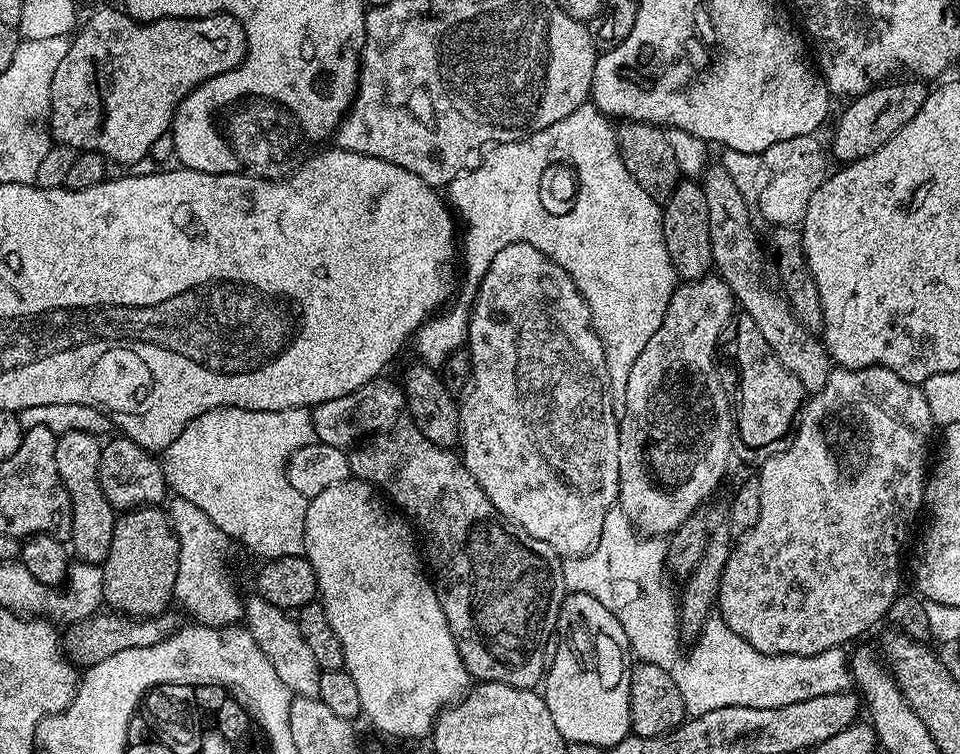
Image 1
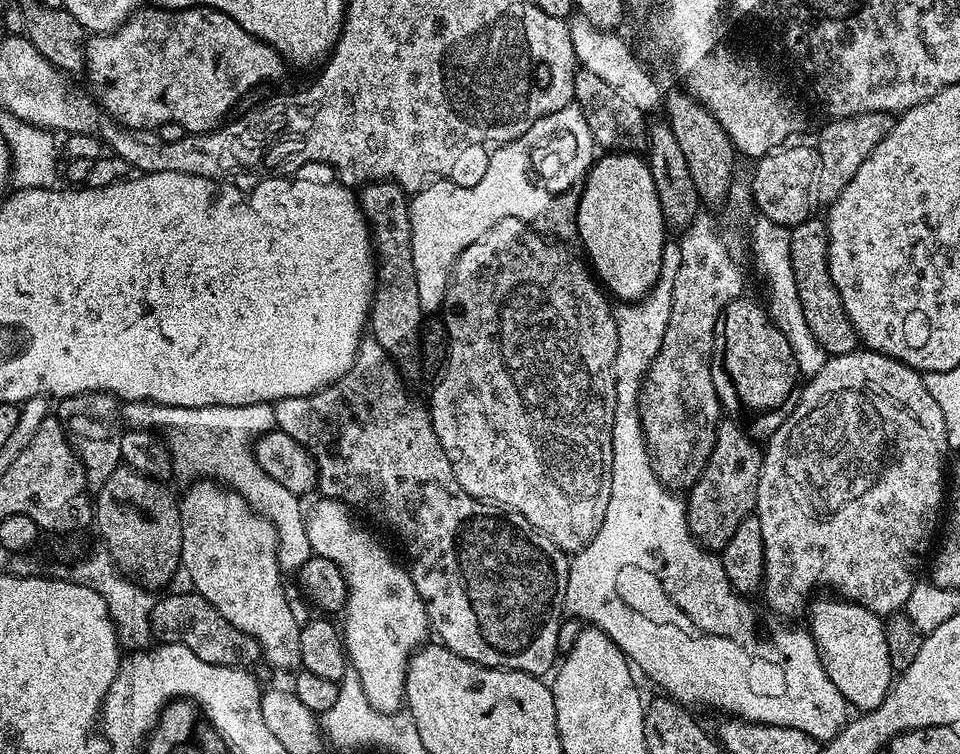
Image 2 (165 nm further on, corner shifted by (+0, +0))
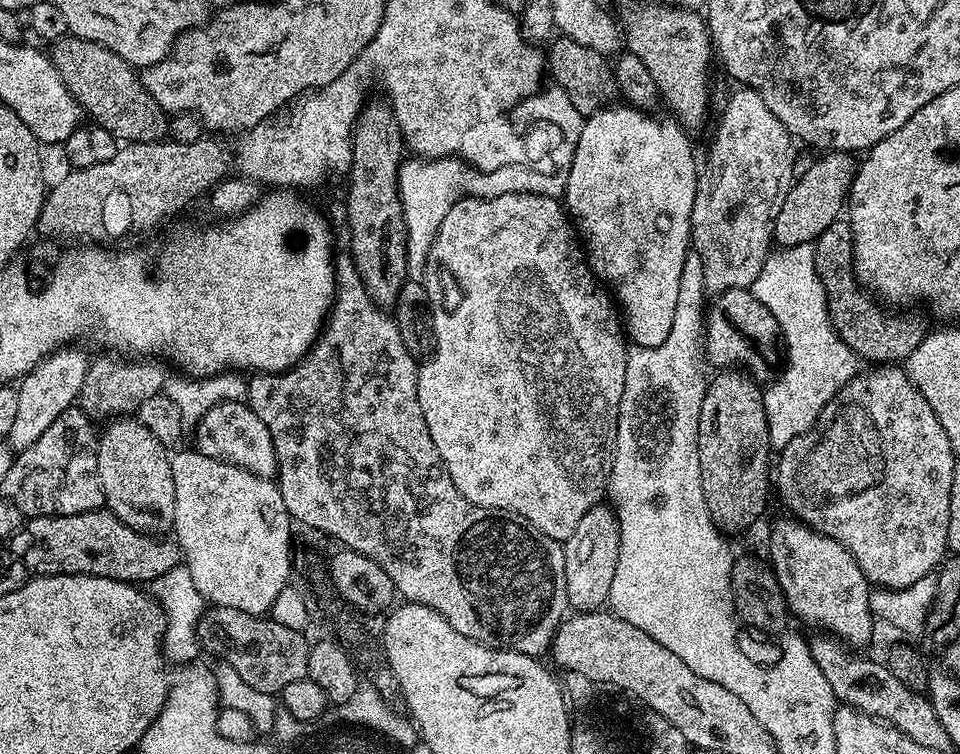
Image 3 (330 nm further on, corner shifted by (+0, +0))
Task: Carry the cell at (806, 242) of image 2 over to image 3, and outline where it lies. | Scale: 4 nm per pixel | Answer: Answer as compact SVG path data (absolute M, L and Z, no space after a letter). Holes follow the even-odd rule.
M843 219L835 220L816 240L814 245L814 266L818 270L818 278L826 290L828 299L828 313L830 322L842 338L842 342L850 348L853 354L861 361L873 360L871 363L876 366L892 366L897 362L907 361L914 350L922 343L926 335L926 327L920 320L915 320L912 316L891 316L871 295L868 295L856 281L856 272L852 269L852 228Z

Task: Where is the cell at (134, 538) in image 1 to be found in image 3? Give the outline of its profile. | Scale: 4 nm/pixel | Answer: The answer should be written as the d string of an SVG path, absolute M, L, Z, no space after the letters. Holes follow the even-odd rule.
M116 418L98 436L98 478L104 491L104 504L126 526L135 532L146 532L159 537L172 527L174 518L174 478L169 449L158 442L144 424L135 418Z

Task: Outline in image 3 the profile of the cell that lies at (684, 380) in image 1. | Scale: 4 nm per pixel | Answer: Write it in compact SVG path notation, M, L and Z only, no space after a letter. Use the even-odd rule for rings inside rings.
M743 86L735 90L737 92L728 100L728 109L720 116L708 161L705 164L703 161L692 207L690 248L698 254L698 258L702 258L704 286L712 294L722 293L727 288L751 289L774 244L774 218L778 218L778 210L782 210L782 202L794 183L792 167L796 164L797 148L794 137L788 133L786 126L782 126L782 122L778 122L778 118L774 118L774 114L770 114L766 102L762 102L755 90Z

